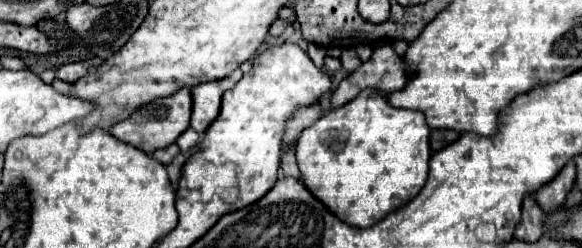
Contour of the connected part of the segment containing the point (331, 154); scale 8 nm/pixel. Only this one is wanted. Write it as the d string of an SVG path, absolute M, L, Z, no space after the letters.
M363 90L345 106L329 110L313 126L303 130L295 144L295 156L301 170L301 182L319 198L319 202L323 202L341 222L355 228L369 228L389 212L413 200L421 192L421 186L425 186L431 158L429 128L425 126L425 116L421 112L393 108L377 90Z

